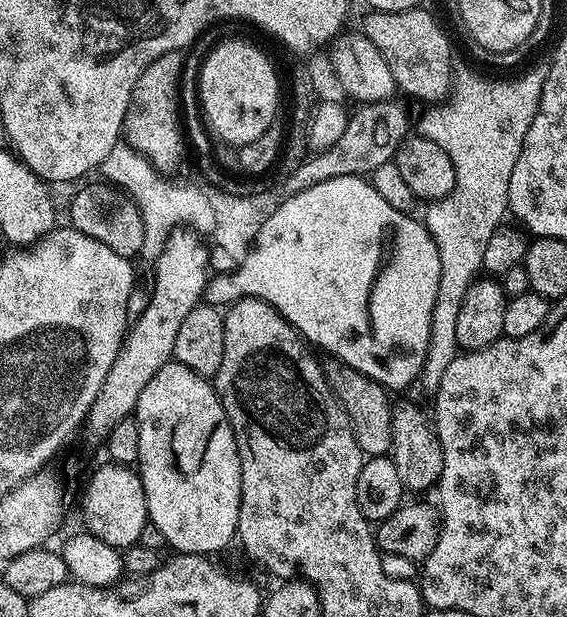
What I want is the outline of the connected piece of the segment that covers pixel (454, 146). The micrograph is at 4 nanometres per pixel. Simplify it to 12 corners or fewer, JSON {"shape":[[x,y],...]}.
{"shape":[[544,65],[457,66],[419,134],[454,161],[427,204],[438,294],[419,378],[435,396],[459,310],[508,211]]}

